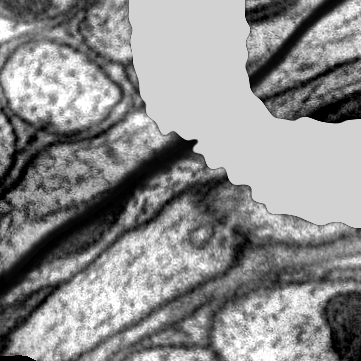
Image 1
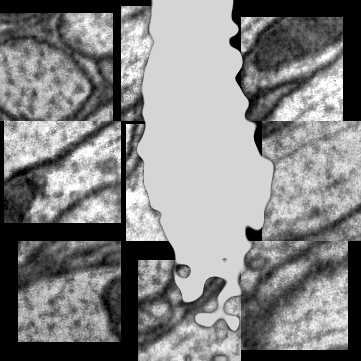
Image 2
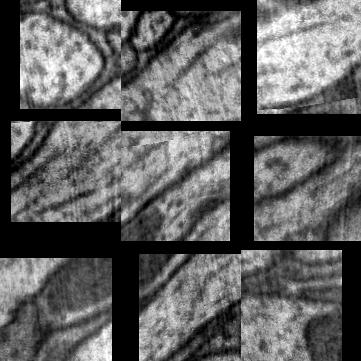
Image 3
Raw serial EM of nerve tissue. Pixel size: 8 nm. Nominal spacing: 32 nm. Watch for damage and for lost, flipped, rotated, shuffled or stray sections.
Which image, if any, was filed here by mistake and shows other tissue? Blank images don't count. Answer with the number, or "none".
none

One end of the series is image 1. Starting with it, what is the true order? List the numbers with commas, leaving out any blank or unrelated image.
1, 2, 3

